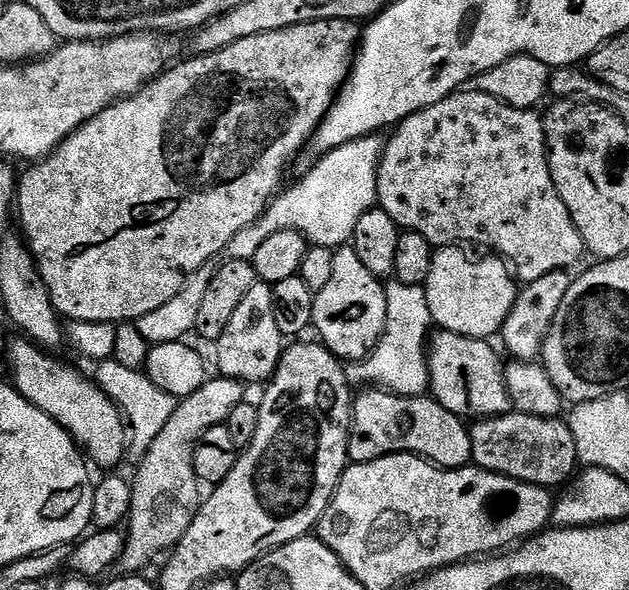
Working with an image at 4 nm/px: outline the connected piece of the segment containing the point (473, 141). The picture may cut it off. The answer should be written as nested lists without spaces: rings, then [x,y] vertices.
[[[476,88],[469,89],[452,94],[450,98],[444,98],[430,110],[412,114],[392,131],[393,139],[384,145],[380,168],[377,170],[377,206],[402,231],[424,238],[430,247],[453,248],[458,244],[465,244],[461,242],[474,242],[477,246],[490,246],[491,249],[498,250],[502,254],[500,257],[506,263],[511,264],[516,277],[522,283],[528,284],[552,279],[554,276],[560,275],[557,274],[560,270],[571,269],[581,257],[586,257],[587,251],[553,183],[542,115],[540,113],[537,115],[537,112],[531,110],[516,110],[513,107],[505,106],[504,103],[490,95],[482,94]]]

